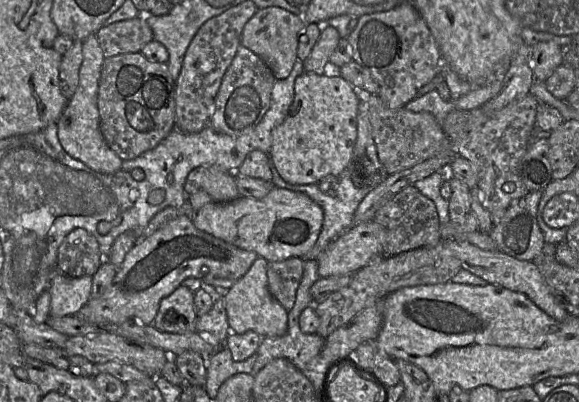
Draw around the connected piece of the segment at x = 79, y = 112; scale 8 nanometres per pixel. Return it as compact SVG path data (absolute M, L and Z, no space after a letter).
M89 35L82 42L82 52L83 62L79 70L78 86L57 121L58 139L66 153L74 159L96 172L112 175L121 170L123 160L111 150L100 131L98 89L105 57L96 35Z

